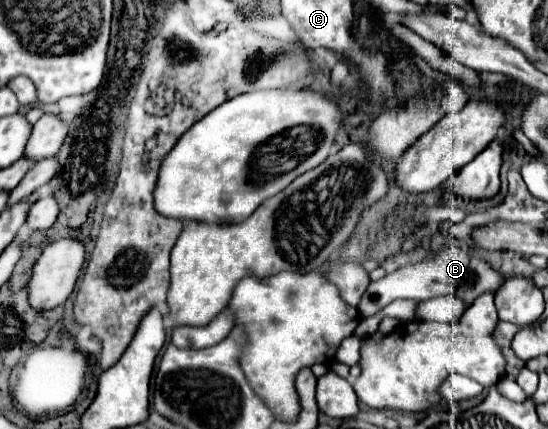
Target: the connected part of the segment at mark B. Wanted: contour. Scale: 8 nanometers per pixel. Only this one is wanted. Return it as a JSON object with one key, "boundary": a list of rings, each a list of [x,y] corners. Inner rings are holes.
{"boundary":[[[450,244],[418,264],[398,268],[396,272],[386,274],[382,280],[372,282],[358,304],[358,312],[362,318],[368,318],[398,298],[422,302],[422,300],[430,300],[430,298],[438,298],[446,294],[454,294],[456,298],[464,300],[466,308],[470,308],[470,304],[482,292],[492,292],[492,294],[498,292],[498,288],[502,286],[502,280],[504,280],[502,272],[492,268],[492,264],[480,258],[474,258],[466,248],[460,248],[458,244]]]}

